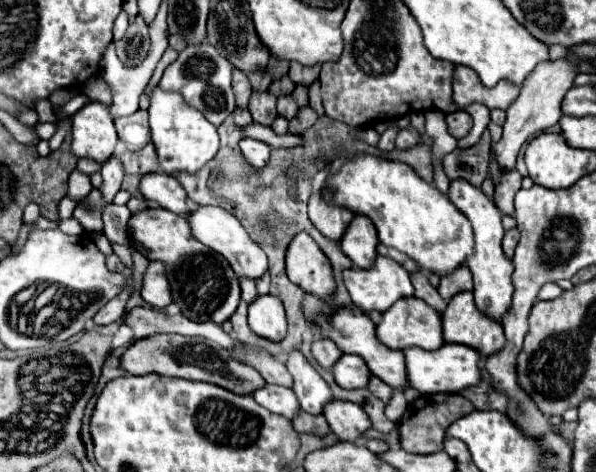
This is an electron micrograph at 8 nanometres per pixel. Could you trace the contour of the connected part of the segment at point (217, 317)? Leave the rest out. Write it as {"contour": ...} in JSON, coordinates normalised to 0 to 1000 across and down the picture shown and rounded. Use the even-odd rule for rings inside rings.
{"contour":[[[273,441],[240,445],[216,462],[216,487],[227,530],[233,530],[250,551],[270,551],[280,559],[290,640],[304,653],[307,669],[327,682],[354,678],[361,686],[388,674],[404,636],[401,593],[371,538],[351,530],[344,517],[331,513],[320,500],[320,487],[307,458],[297,458]]]}

